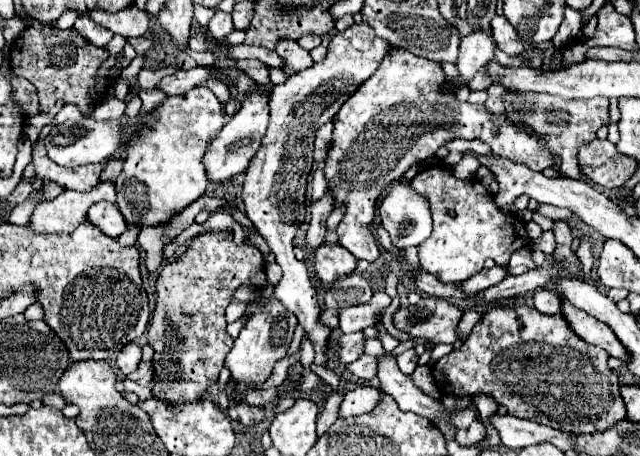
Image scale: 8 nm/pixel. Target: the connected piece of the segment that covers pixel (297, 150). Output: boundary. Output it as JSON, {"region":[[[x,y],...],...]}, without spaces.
{"region":[[[354,24],[352,28],[338,32],[332,36],[328,44],[328,54],[322,62],[316,62],[314,66],[306,70],[294,72],[284,84],[272,86],[268,94],[268,108],[270,108],[270,124],[262,138],[262,144],[252,158],[242,198],[246,204],[246,216],[252,220],[252,224],[260,230],[262,238],[268,242],[270,250],[276,256],[276,262],[282,266],[282,280],[274,286],[274,296],[284,302],[284,306],[298,318],[298,324],[306,330],[310,336],[316,358],[314,362],[324,366],[326,362],[326,340],[330,336],[330,328],[322,326],[318,322],[320,306],[316,298],[316,290],[310,284],[308,270],[304,262],[296,260],[294,256],[294,234],[300,222],[308,220],[308,212],[304,206],[304,194],[306,194],[306,182],[308,174],[312,170],[312,150],[314,150],[314,138],[316,130],[332,120],[340,106],[354,94],[360,84],[364,84],[380,66],[380,62],[390,54],[390,44],[382,38],[376,38],[374,30],[364,24]]]}

